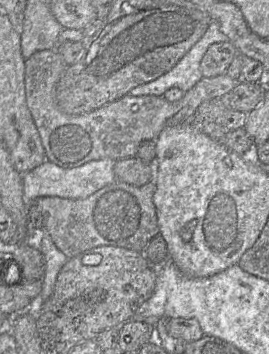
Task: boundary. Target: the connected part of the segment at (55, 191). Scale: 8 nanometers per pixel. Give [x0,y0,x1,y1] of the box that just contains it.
[22,158,116,203]

